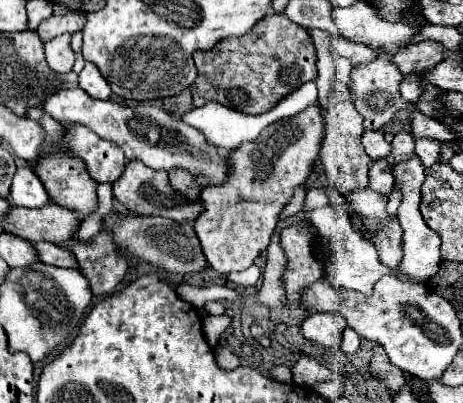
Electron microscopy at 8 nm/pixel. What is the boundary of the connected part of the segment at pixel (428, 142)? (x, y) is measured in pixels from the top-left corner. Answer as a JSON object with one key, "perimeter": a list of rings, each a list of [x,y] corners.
{"perimeter":[[[414,137],[414,143],[416,143],[416,153],[420,153],[426,167],[432,167],[436,161],[440,161],[442,141],[436,141],[432,137]]]}

